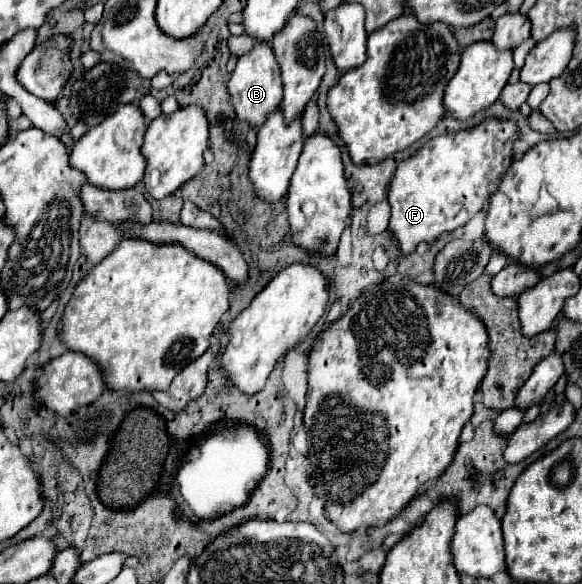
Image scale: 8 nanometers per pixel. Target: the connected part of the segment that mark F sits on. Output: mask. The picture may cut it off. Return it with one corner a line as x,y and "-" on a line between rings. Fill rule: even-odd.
485,119
473,129
433,137
413,157
409,157
397,167
387,193
387,201
391,205
389,231
397,239
403,255
413,253
419,243
429,243
443,233
451,233
457,227
463,227
477,211
483,209
483,205
489,201
489,195
497,189
501,173
505,173
513,163
511,153
515,139
517,139
517,125
513,121

